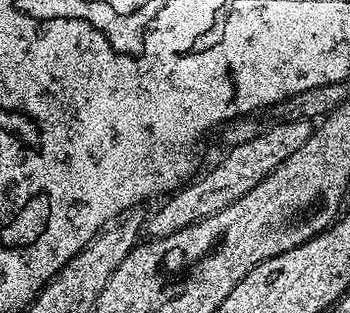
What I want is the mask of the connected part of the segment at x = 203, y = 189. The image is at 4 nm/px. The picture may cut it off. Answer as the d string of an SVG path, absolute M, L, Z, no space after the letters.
M313 121L282 122L275 124L270 130L258 134L250 142L242 142L242 146L227 149L224 157L209 170L205 176L197 175L195 179L184 185L183 188L171 193L163 201L164 204L156 213L149 215L146 220L146 232L149 237L169 236L202 218L210 218L210 214L218 214L218 210L226 210L230 202L238 202L242 194L250 194L258 182L265 180L290 154L302 150L306 142L312 137Z

